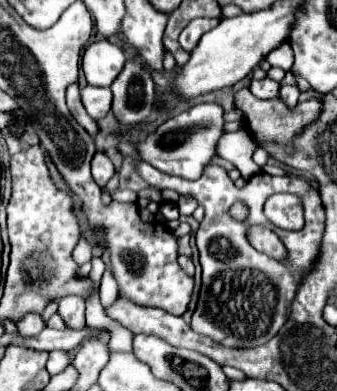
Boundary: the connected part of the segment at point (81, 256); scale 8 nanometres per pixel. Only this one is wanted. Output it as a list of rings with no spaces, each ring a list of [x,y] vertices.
[[[83,236],[81,240],[79,240],[79,244],[77,244],[77,248],[73,250],[73,260],[77,262],[77,264],[85,264],[85,262],[89,262],[91,260],[91,242]]]

